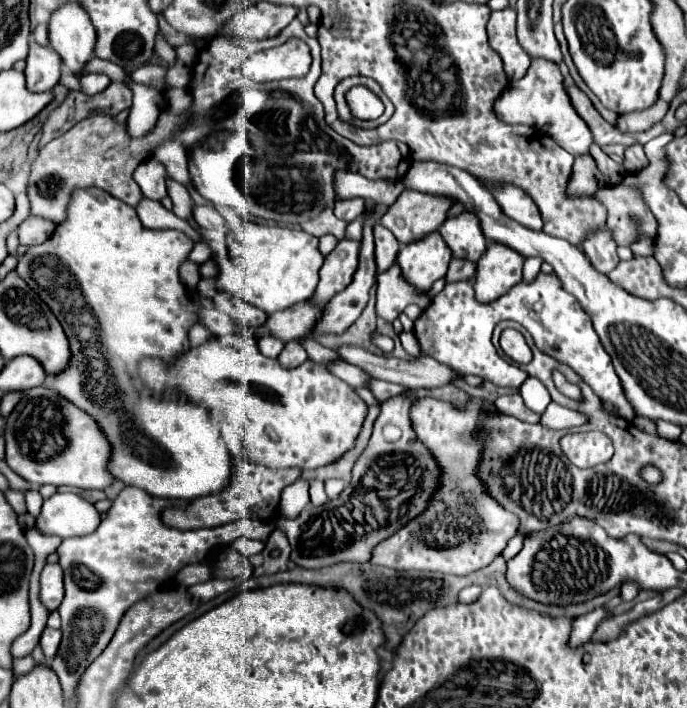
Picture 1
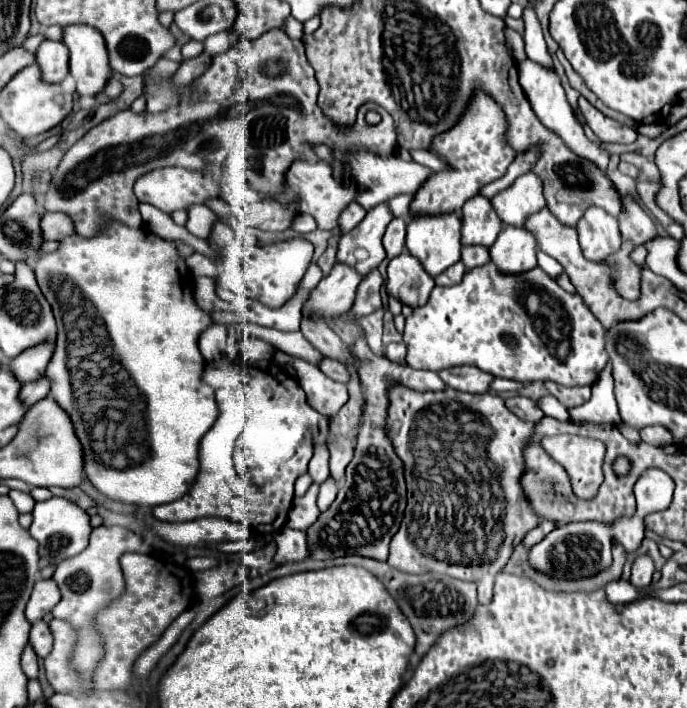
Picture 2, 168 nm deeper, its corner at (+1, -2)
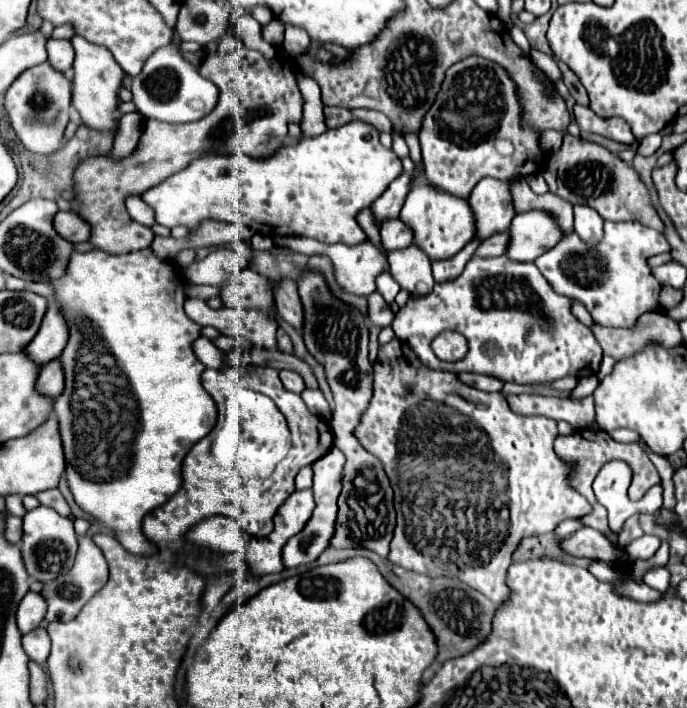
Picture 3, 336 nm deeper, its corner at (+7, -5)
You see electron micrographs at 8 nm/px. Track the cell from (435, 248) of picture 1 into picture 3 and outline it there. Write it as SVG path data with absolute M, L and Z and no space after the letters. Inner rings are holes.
M426 180L414 182L400 218L404 218L404 222L408 222L408 226L414 230L414 244L420 246L430 260L452 258L476 236L476 218L468 200L452 196L446 190L428 184Z

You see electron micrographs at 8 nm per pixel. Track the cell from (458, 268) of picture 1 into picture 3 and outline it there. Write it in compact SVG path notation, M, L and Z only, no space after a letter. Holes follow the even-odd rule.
M510 230L506 232L498 232L490 238L486 238L480 248L476 250L476 254L482 254L482 256L502 256L506 252L506 246L508 246L508 240L510 238Z

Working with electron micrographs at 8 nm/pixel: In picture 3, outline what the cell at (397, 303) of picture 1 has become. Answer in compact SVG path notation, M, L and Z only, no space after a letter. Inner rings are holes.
M416 244L390 252L388 262L390 262L390 274L412 296L424 296L432 290L434 278L430 270L430 258Z

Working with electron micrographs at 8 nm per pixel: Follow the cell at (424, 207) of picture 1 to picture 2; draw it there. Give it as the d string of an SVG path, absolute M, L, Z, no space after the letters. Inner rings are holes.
M478 91L478 95L474 95L474 99L470 101L470 107L466 109L462 121L450 131L438 135L438 139L434 139L432 151L442 155L452 165L452 169L434 173L418 189L418 193L410 203L410 217L444 215L458 211L468 199L472 199L478 193L482 185L502 177L508 165L514 161L514 151L506 143L504 133L506 133L506 117L502 115L502 111L498 111L498 105L488 95L482 95L482 91Z

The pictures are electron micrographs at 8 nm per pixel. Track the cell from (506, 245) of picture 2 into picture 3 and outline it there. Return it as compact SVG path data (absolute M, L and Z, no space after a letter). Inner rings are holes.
M530 210L522 212L512 220L510 226L510 244L506 250L506 256L518 262L532 262L560 238L564 238L564 232L556 220L554 214L544 210Z

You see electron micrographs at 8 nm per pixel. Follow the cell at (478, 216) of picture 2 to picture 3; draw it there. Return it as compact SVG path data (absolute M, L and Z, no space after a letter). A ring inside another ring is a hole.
M496 178L480 180L474 186L468 202L472 210L476 210L476 236L480 238L488 238L496 232L508 230L512 218L516 216L510 184Z

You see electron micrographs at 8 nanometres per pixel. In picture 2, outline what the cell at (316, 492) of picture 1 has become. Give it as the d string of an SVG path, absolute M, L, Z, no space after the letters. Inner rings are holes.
M322 445L322 447L316 447L314 449L314 457L312 457L312 461L310 461L310 465L308 465L308 475L316 481L316 483L322 483L324 481L324 477L328 477L328 449L326 449L326 445Z

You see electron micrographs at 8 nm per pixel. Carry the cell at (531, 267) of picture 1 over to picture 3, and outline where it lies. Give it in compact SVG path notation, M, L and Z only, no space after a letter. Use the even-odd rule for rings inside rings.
M606 222L604 236L598 244L588 244L572 232L538 256L534 264L558 294L582 302L596 324L634 328L642 314L660 310L658 294L662 286L654 278L648 258L670 250L668 240L658 230L642 226L640 222Z

